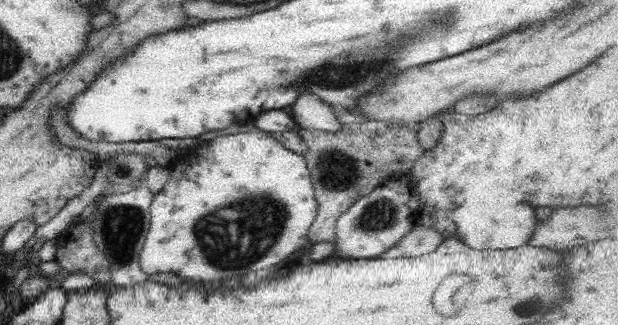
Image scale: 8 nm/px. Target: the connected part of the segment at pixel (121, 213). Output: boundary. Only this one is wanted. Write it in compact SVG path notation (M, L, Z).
M137 184L137 186L131 186L130 191L127 193L101 195L97 202L93 212L93 234L99 241L98 248L109 265L110 282L115 286L131 286L148 279L148 275L141 272L138 259L142 243L150 226L149 210L153 197L154 194L144 184Z

